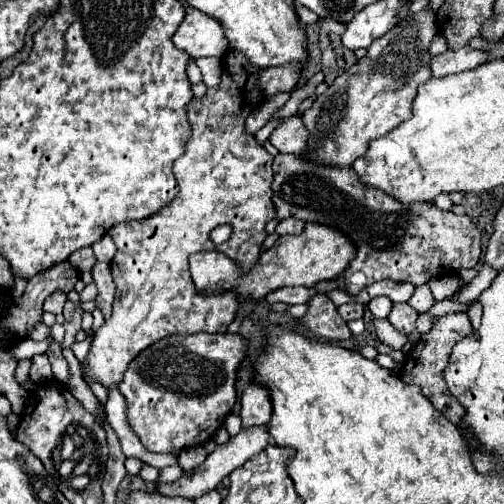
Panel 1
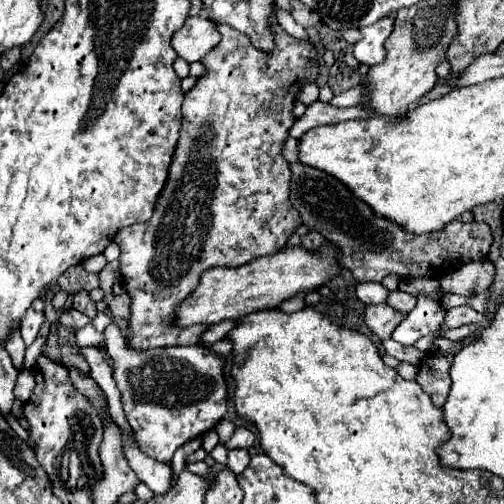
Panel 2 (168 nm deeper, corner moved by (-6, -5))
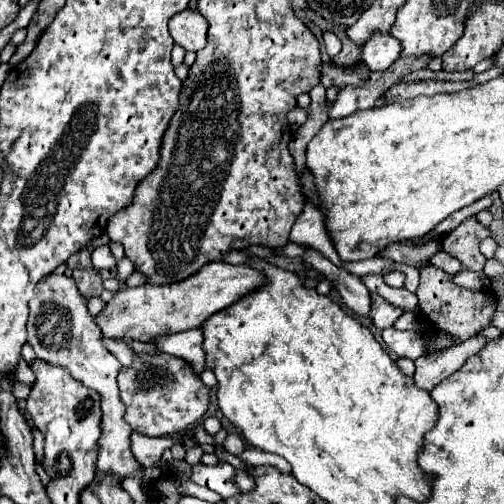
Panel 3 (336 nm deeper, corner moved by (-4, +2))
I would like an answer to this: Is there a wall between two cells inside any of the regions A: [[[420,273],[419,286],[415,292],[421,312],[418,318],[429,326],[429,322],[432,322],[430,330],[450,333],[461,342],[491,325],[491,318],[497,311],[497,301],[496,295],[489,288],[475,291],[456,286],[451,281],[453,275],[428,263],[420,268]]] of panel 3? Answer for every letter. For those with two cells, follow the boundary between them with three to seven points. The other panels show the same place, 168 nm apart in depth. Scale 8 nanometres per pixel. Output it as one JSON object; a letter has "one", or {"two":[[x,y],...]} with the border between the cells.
{"A":"one"}

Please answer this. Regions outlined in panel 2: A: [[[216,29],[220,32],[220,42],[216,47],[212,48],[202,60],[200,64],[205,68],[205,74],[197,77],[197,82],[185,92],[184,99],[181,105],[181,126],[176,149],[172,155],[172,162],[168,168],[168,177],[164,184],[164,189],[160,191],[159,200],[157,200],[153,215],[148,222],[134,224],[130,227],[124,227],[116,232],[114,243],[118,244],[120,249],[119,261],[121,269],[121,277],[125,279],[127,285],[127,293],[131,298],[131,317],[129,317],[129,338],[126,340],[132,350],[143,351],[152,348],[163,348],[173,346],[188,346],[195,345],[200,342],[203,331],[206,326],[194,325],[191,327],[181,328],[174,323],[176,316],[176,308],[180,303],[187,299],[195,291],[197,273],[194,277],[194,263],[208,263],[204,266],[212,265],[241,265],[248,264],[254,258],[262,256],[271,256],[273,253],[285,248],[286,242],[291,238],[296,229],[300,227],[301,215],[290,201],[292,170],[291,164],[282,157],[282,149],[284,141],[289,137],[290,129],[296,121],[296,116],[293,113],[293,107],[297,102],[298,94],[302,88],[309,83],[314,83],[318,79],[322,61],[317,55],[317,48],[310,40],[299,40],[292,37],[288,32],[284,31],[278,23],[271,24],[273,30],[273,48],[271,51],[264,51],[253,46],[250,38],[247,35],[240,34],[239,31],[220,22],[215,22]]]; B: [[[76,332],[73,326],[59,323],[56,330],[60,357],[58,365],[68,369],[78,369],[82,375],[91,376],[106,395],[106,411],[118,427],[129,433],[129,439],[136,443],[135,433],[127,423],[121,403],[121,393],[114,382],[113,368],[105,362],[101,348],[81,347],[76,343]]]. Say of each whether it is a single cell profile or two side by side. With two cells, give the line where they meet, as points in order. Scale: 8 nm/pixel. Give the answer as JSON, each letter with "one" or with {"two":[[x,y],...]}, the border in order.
{"A":"one","B":{"two":[[82,348],[81,353],[87,360],[90,369],[89,375]]}}

